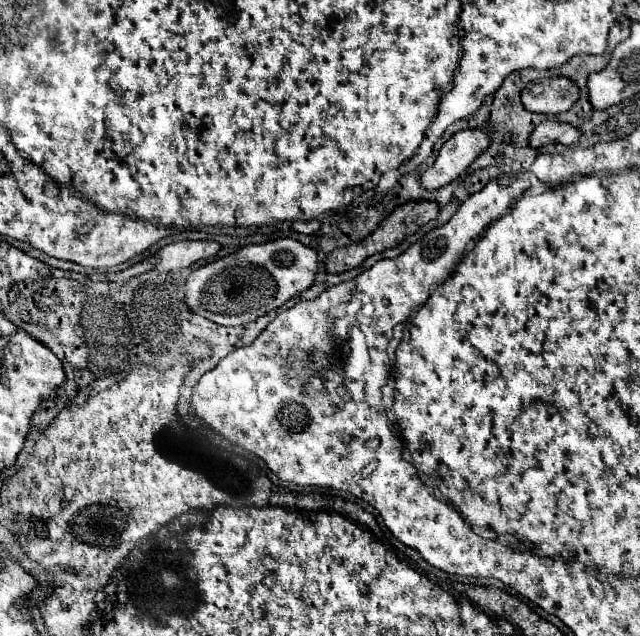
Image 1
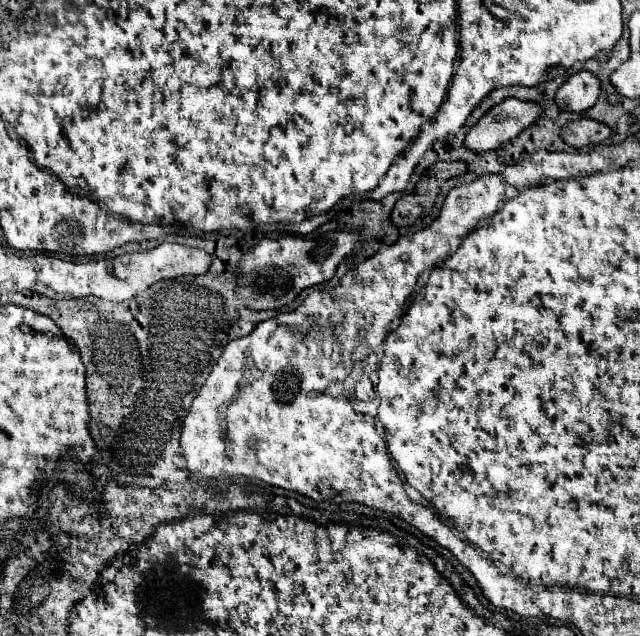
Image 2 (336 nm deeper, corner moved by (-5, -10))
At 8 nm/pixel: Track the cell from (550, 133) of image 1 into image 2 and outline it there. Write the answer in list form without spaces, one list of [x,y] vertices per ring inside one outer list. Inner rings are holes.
[[[581,118],[575,122],[569,122],[563,130],[561,130],[561,138],[565,144],[573,146],[573,148],[583,148],[583,146],[591,146],[591,144],[601,144],[603,140],[607,140],[611,136],[611,130],[595,120],[589,118]]]

